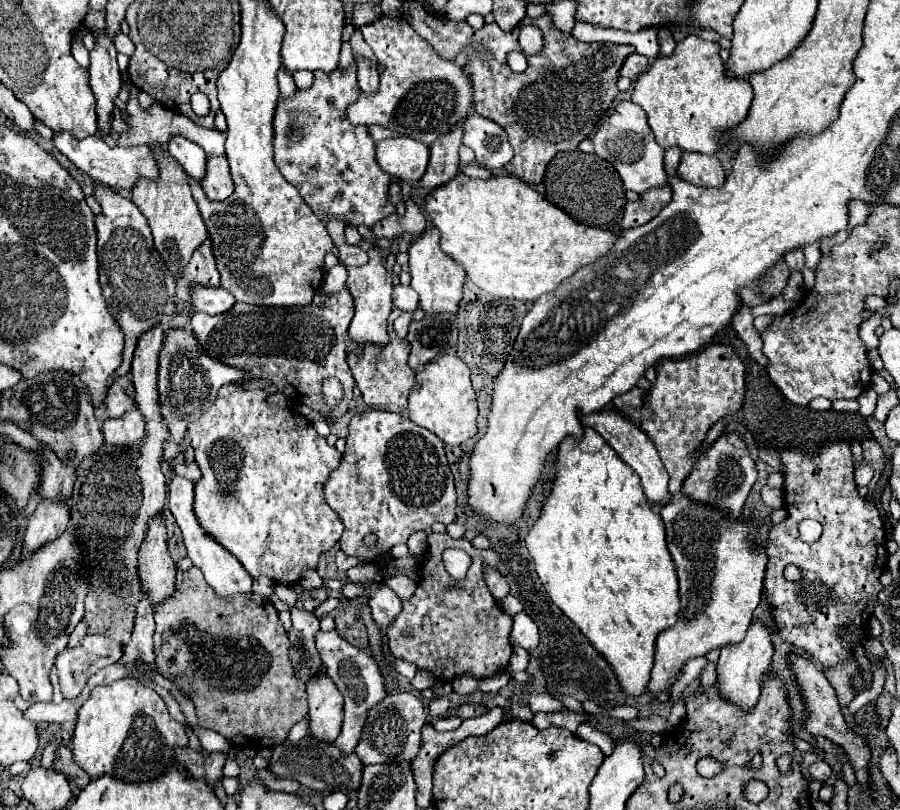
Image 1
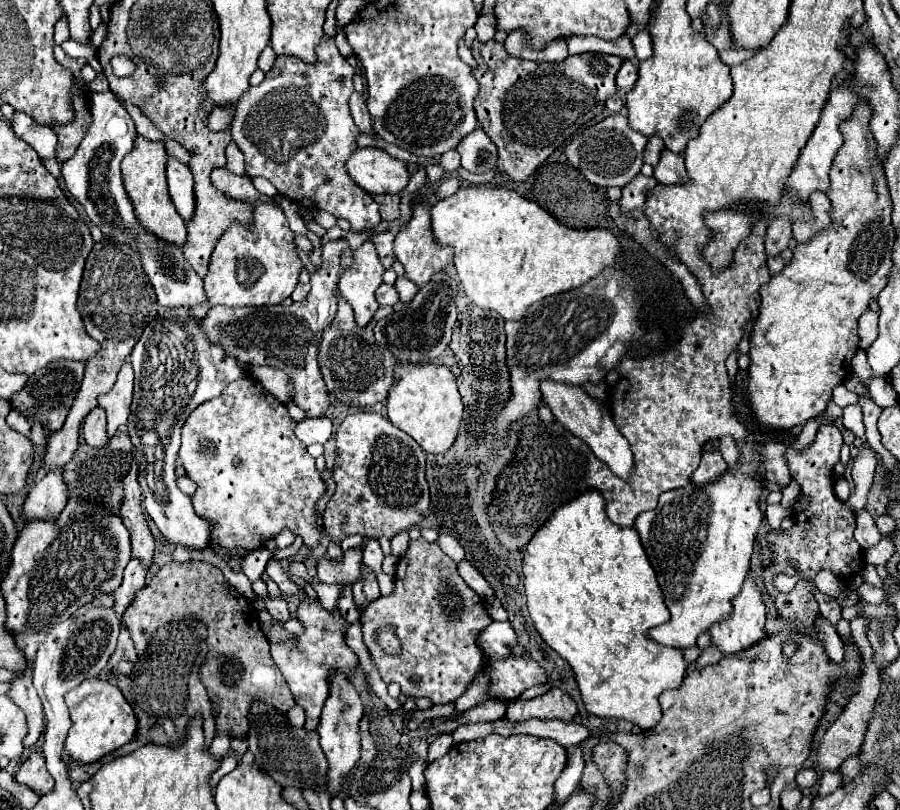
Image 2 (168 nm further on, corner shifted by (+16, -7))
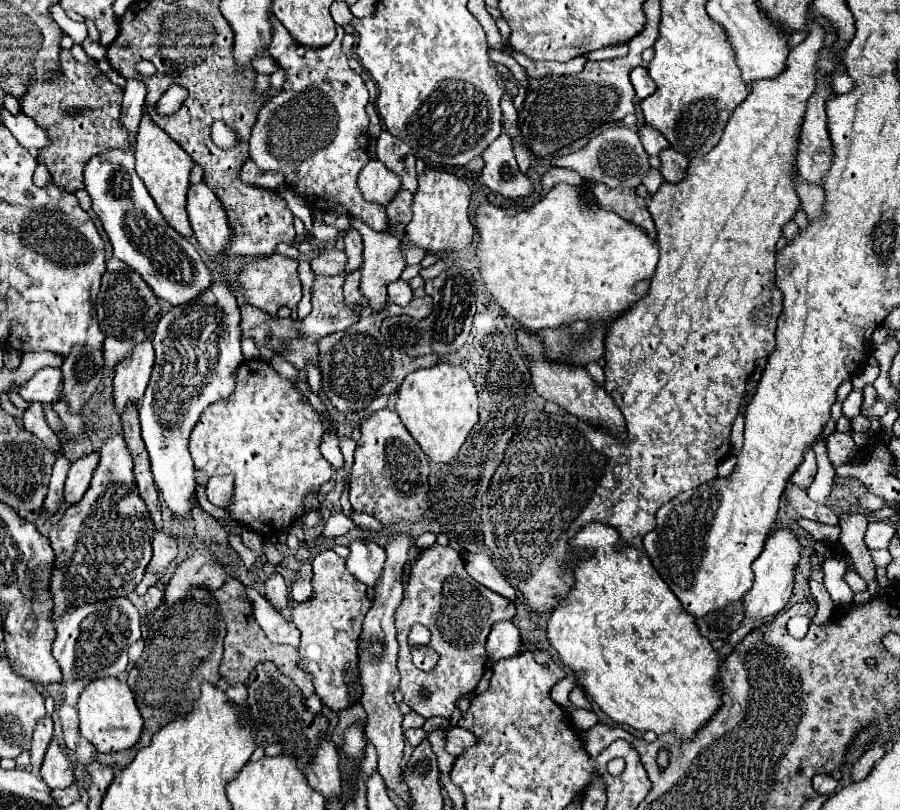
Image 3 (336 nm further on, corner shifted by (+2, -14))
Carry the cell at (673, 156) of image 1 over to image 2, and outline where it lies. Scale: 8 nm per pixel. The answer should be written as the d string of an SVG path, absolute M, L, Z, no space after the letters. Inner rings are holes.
M650 137L648 139L648 145L646 145L646 151L644 151L644 163L656 167L658 161L660 161L660 153L664 151L664 141L660 141L660 137Z

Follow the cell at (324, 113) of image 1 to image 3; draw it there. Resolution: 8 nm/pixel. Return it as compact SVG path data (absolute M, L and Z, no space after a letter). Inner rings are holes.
M270 14L270 22L272 22L272 42L270 42L268 52L270 52L270 56L278 62L278 66L286 72L286 82L284 82L284 86L282 86L282 92L280 92L276 98L272 98L270 102L266 102L264 108L260 110L260 114L258 114L258 122L254 124L252 136L250 136L250 140L248 140L248 142L250 142L250 158L252 158L262 170L266 170L266 172L272 172L272 170L282 172L284 178L286 178L286 184L288 184L292 190L296 190L302 198L306 198L306 202L309 203L314 210L317 211L318 209L321 212L333 211L338 212L338 214L344 214L344 216L350 216L350 218L360 218L360 220L364 220L368 226L376 228L376 230L386 230L386 228L388 228L388 218L386 218L384 206L364 200L362 194L360 194L360 188L358 188L358 184L356 184L360 170L362 170L362 168L366 166L366 162L370 160L370 156L368 156L368 152L366 152L366 144L368 144L368 114L366 114L366 110L364 110L366 104L368 104L368 90L366 90L366 86L364 86L364 80L362 80L358 74L354 74L354 72L350 70L348 60L346 60L346 54L344 54L342 48L340 48L340 46L342 46L342 38L344 38L344 28L342 28L342 26L336 26L336 38L332 40L332 44L328 44L326 48L314 50L314 48L302 48L302 44L294 44L294 38L290 36L290 32L286 32L286 28L280 24L280 20L276 20L276 16Z

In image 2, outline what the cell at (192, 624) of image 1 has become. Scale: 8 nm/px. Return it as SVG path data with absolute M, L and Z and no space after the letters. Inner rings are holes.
M186 561L186 563L168 563L164 565L146 587L142 587L136 593L134 603L128 607L128 611L124 613L124 623L130 629L134 647L138 653L144 653L144 649L148 649L150 637L156 633L158 627L172 623L176 619L184 619L184 617L196 617L198 621L204 621L208 627L208 653L206 659L200 667L200 681L208 691L208 697L214 705L218 705L218 711L214 715L216 721L216 733L226 733L228 737L238 737L244 739L244 735L248 735L248 709L252 707L252 703L262 701L266 705L272 705L276 709L280 709L280 713L286 713L288 709L292 709L294 705L294 697L284 681L284 675L280 673L280 669L276 669L276 663L272 661L270 655L270 643L262 633L260 621L256 619L256 609L252 607L252 603L240 595L222 575L222 571L206 561Z

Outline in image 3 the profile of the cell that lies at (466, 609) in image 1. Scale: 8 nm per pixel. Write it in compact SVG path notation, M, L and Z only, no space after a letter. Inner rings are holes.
M434 544L420 552L418 560L412 564L410 582L404 590L404 600L396 610L396 630L398 630L398 670L400 670L400 690L404 692L404 702L420 716L442 716L450 718L456 708L454 702L476 688L484 674L486 656L486 638L492 624L502 620L512 620L516 614L514 602L474 584L470 574L464 568L462 554L450 546ZM412 624L422 624L430 630L430 648L440 654L438 666L432 672L422 672L412 664L408 632ZM422 690L428 692L428 698L422 698Z

